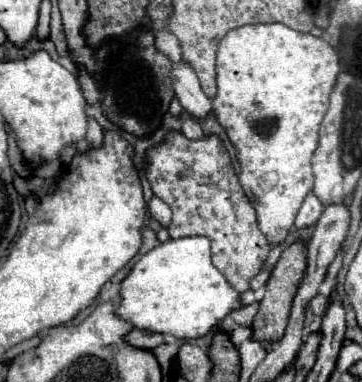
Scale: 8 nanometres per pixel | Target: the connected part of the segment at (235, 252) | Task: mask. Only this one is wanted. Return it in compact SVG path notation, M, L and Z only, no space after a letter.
M170 130L162 144L146 150L144 174L154 196L172 208L174 216L168 226L170 238L198 234L210 238L212 264L238 292L246 292L250 288L250 280L262 270L270 244L258 230L254 206L238 184L238 176L222 140L216 134L202 136L200 140L188 140L182 132Z

